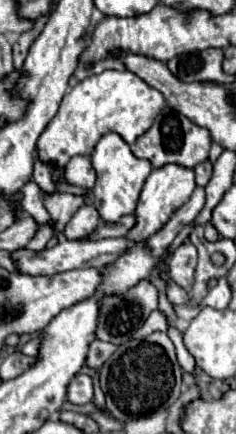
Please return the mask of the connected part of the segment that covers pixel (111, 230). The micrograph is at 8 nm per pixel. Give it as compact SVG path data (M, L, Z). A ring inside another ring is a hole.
M126 215L118 223L104 223L98 227L88 239L102 239L102 237L126 237L128 231L136 225L136 215Z

